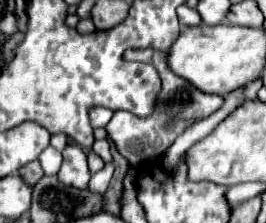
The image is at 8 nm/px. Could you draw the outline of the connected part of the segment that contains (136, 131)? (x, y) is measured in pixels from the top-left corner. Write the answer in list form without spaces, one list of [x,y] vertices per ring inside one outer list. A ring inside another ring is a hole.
[[[128,49],[128,51],[124,51],[124,59],[126,61],[150,63],[158,71],[158,75],[162,79],[162,91],[158,95],[158,105],[156,105],[156,111],[154,111],[152,117],[136,119],[136,115],[114,113],[114,117],[106,125],[108,137],[114,141],[116,149],[120,147],[120,153],[134,167],[138,167],[140,161],[152,161],[158,155],[162,155],[170,147],[170,143],[176,139],[176,135],[180,135],[188,125],[192,125],[192,123],[196,123],[200,119],[206,119],[208,115],[218,111],[222,107],[222,103],[224,103],[222,97],[206,95],[206,93],[198,91],[196,87],[192,87],[190,83],[186,83],[184,79],[180,79],[178,75],[172,75],[172,71],[168,71],[168,65],[166,65],[166,53],[162,53],[162,51]]]

